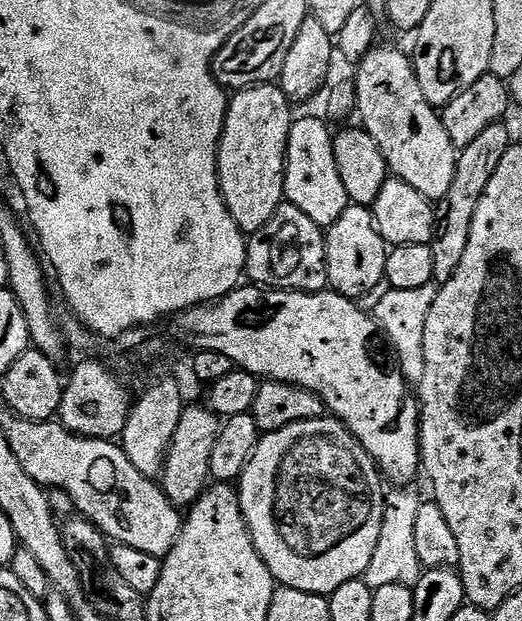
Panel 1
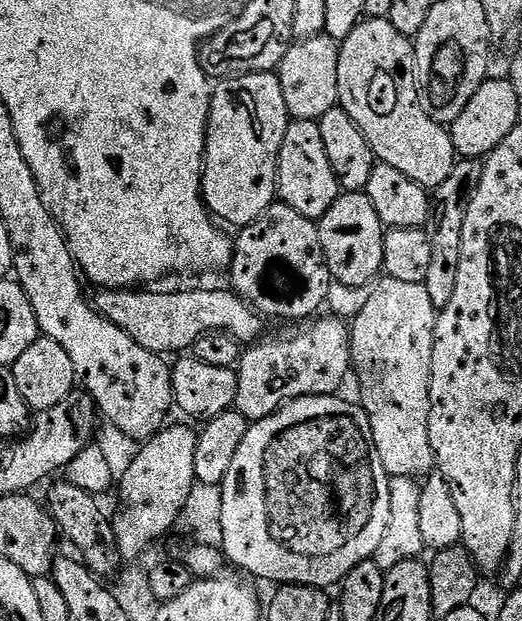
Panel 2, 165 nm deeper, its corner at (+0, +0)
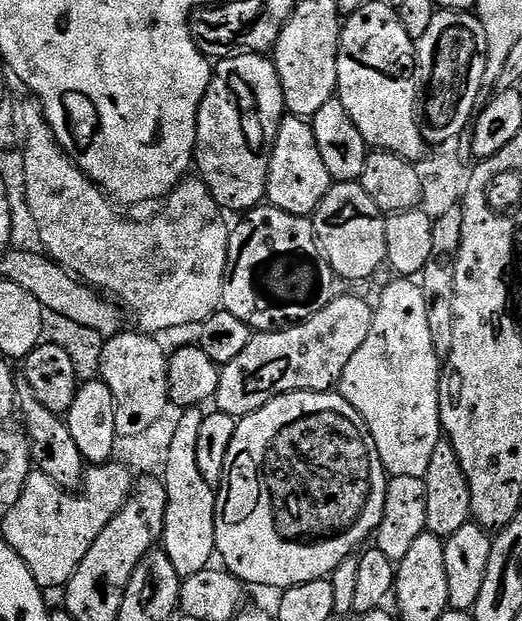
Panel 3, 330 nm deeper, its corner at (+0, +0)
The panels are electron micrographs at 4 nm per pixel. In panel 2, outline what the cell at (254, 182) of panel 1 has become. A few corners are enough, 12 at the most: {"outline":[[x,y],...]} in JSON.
{"outline":[[275,71],[215,85],[209,213],[239,230],[278,196],[289,123]]}

